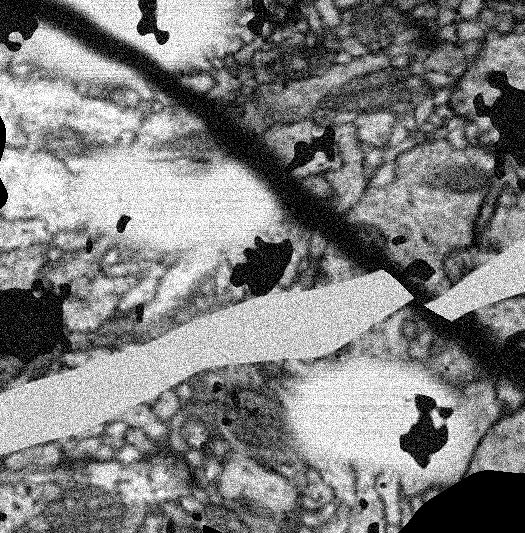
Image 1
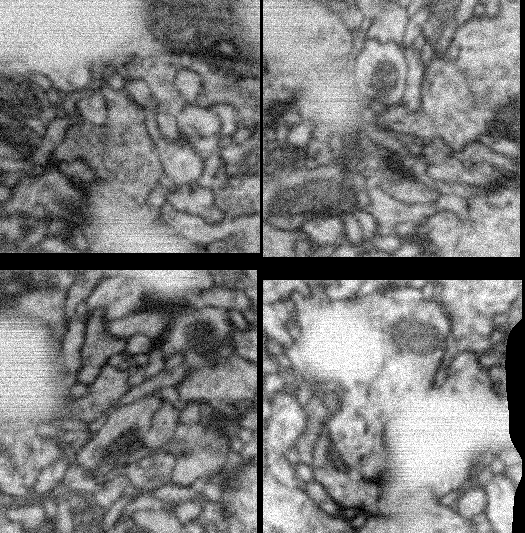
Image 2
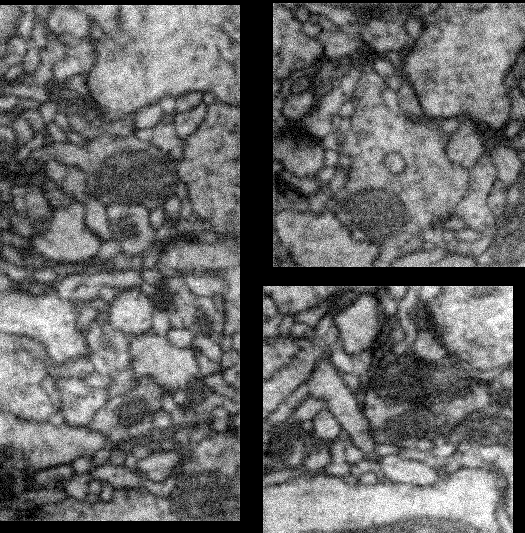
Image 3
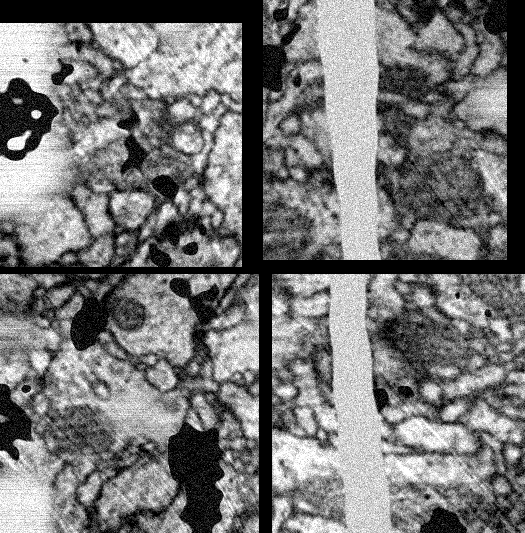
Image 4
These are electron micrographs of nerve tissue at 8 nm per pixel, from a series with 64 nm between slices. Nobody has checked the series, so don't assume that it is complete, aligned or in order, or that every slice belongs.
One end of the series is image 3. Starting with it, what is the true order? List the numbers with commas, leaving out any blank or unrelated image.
3, 4, 1, 2

